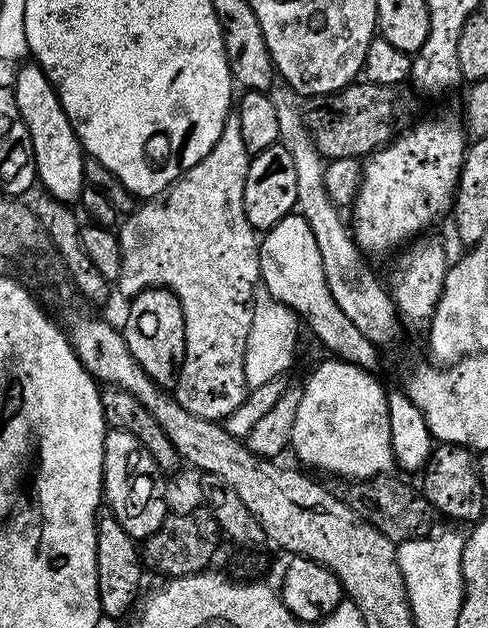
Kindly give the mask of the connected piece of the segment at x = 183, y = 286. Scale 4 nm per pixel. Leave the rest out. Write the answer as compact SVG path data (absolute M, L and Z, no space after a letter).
M236 114L226 117L224 122L224 130L220 134L220 138L216 142L216 146L212 146L212 150L208 150L208 154L204 158L200 158L200 162L196 162L196 166L192 166L187 172L183 172L165 193L157 198L150 198L145 201L146 204L137 210L129 213L125 217L126 220L122 224L122 229L117 229L116 235L120 242L120 274L116 281L116 288L123 292L126 298L140 294L145 288L171 288L180 298L180 306L184 310L184 334L186 335L186 357L184 358L184 366L182 373L178 379L178 384L172 390L172 395L180 406L184 406L184 410L188 410L192 414L196 414L205 420L225 421L237 410L247 398L248 385L244 378L244 350L248 342L248 330L252 330L252 310L254 309L254 290L259 287L260 277L258 275L258 257L260 255L260 240L256 235L256 229L248 222L248 218L244 214L244 182L248 174L248 166L250 165L252 154L244 146L244 138L240 134L240 118Z

